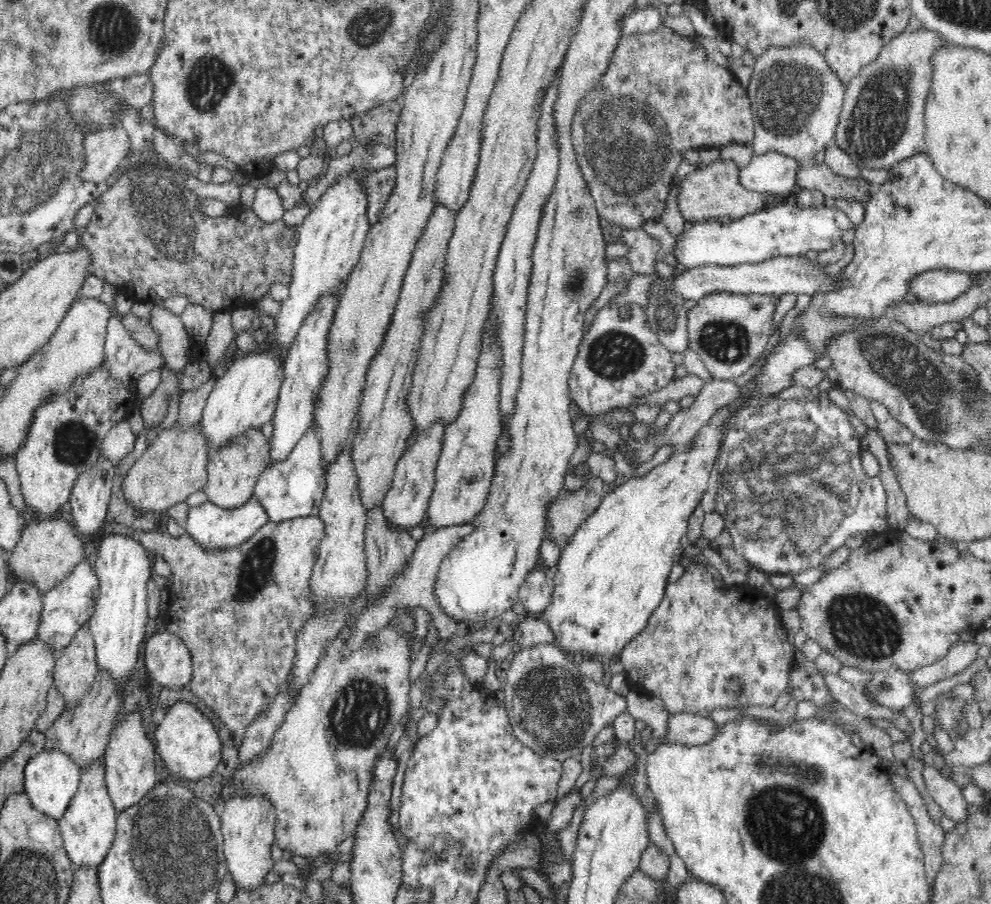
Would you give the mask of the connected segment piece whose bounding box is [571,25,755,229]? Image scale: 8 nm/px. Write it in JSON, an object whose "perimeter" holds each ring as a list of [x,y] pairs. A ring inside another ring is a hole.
{"perimeter":[[[663,25],[653,31],[638,33],[638,36],[642,38],[640,42],[644,42],[644,46],[650,46],[652,56],[636,56],[636,32],[620,38],[609,69],[602,74],[600,82],[580,100],[572,122],[571,134],[576,160],[581,174],[584,175],[584,182],[588,185],[588,190],[595,201],[596,212],[601,217],[607,217],[612,225],[620,225],[624,229],[640,228],[647,220],[659,220],[664,212],[665,199],[674,184],[676,168],[684,160],[688,151],[726,146],[732,143],[751,143],[755,136],[754,114],[747,95],[747,88],[740,85],[729,68],[722,68],[710,60],[698,40],[680,35],[672,27]]]}

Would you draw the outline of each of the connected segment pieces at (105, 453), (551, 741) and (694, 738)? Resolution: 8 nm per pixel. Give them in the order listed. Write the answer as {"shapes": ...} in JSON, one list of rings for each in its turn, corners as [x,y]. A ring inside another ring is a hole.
{"shapes":[[[[126,420],[116,424],[104,438],[101,456],[116,464],[132,452],[136,438],[136,434],[132,432],[132,428]]],[[[539,643],[511,655],[506,684],[499,697],[505,704],[513,733],[539,753],[551,753],[563,762],[578,757],[582,749],[592,744],[597,734],[614,720],[604,712],[604,686],[589,683],[579,671],[576,658],[556,644]]],[[[690,713],[669,716],[667,733],[662,742],[676,742],[682,745],[703,745],[717,735],[718,725],[710,717]]]]}

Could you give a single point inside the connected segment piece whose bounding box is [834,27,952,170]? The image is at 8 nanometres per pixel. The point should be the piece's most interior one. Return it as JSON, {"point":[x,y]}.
{"point":[881,123]}

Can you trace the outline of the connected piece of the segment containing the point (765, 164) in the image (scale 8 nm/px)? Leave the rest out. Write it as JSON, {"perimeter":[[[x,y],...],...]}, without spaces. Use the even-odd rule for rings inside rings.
{"perimeter":[[[778,151],[754,155],[748,166],[740,169],[738,179],[747,190],[775,196],[790,194],[796,184],[800,163]]]}

